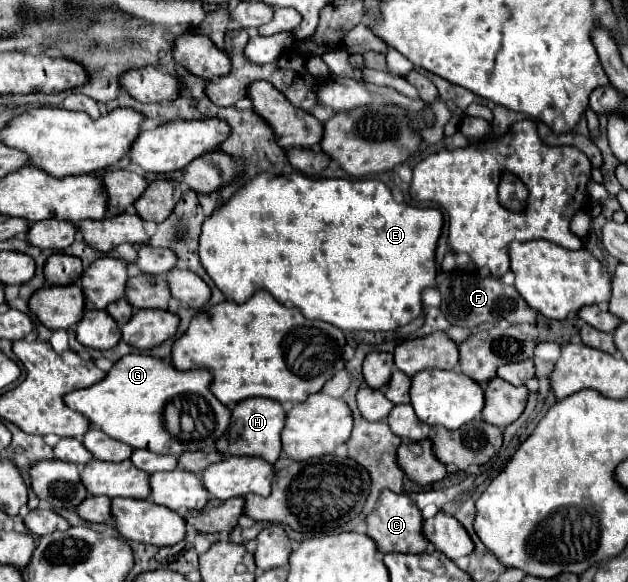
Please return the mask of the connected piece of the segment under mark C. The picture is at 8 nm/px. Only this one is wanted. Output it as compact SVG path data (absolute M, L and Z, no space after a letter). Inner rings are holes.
M383 491L375 509L367 515L367 535L377 543L381 553L423 553L427 539L423 535L423 517L415 501L405 493Z

